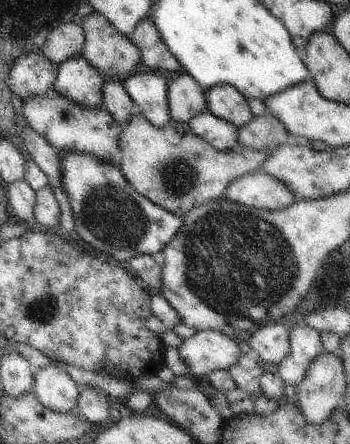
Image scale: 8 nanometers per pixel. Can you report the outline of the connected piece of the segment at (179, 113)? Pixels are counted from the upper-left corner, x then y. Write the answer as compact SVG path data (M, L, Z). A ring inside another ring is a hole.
M182 73L168 85L171 118L179 123L207 110L207 91L191 74Z

